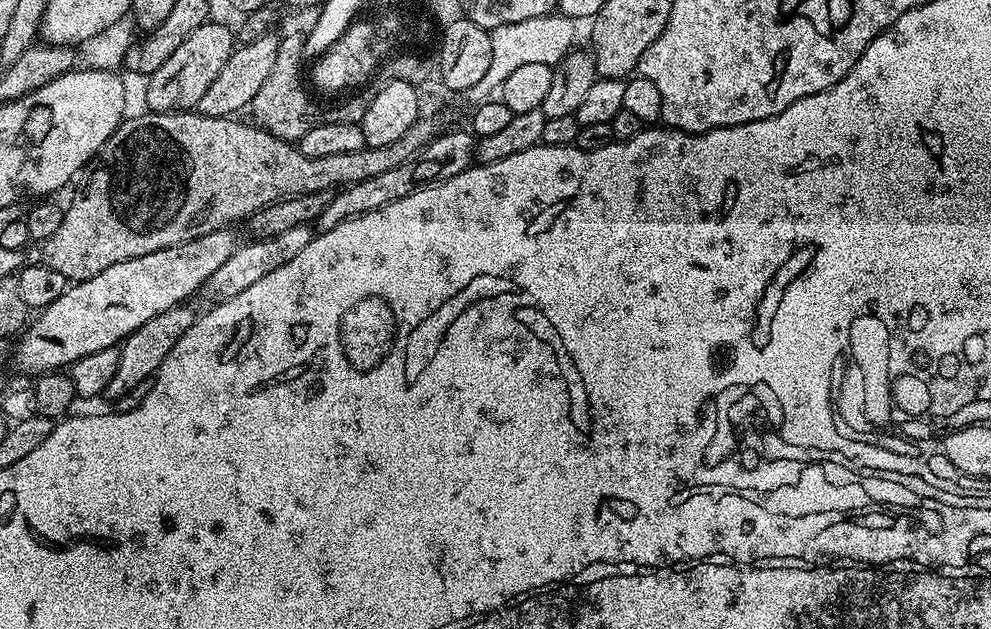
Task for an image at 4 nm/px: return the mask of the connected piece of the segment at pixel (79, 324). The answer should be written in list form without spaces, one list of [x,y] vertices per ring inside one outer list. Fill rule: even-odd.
[[[231,227],[219,228],[210,234],[202,234],[196,240],[187,240],[178,246],[170,246],[162,250],[154,250],[154,254],[142,254],[142,258],[130,258],[126,262],[118,262],[114,266],[106,266],[102,274],[94,274],[94,278],[75,281],[50,306],[39,309],[34,319],[19,333],[14,344],[14,351],[10,360],[20,372],[43,374],[67,369],[78,358],[86,358],[86,354],[94,354],[94,350],[115,348],[142,322],[150,322],[158,314],[166,310],[183,305],[187,296],[199,293],[204,284],[230,258],[238,247],[238,239],[232,233]]]

